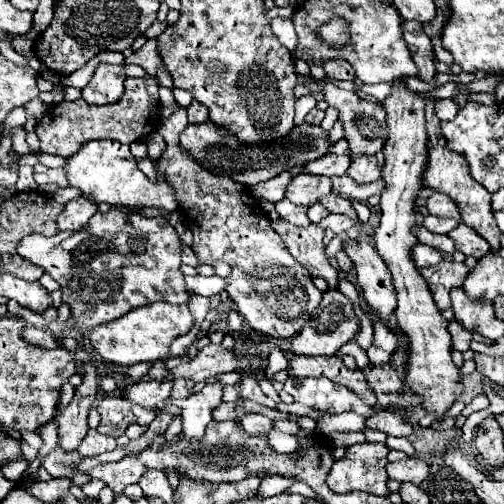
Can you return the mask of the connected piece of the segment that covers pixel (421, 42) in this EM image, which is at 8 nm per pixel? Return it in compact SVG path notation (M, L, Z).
M418 30L418 32L404 32L404 40L406 40L408 48L410 48L414 64L420 70L420 80L430 82L434 78L434 74L436 74L430 38L426 36L426 32Z

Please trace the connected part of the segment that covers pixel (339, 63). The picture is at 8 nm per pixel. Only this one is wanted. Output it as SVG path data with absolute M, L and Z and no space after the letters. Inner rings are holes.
M336 58L336 60L326 60L326 62L322 64L322 68L324 68L324 72L326 72L332 80L354 80L354 78L356 78L354 72L352 72L352 66L350 66L346 60L340 60L340 58Z

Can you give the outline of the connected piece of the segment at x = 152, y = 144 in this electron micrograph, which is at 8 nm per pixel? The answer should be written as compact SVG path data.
M154 132L152 140L148 142L148 154L152 156L152 160L158 160L160 154L165 150L165 142L162 140L162 136L158 132Z

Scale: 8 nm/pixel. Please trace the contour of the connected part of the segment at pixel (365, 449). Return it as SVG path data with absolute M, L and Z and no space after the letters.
M354 444L346 448L342 460L332 464L326 484L336 494L362 490L376 496L386 496L386 444Z

